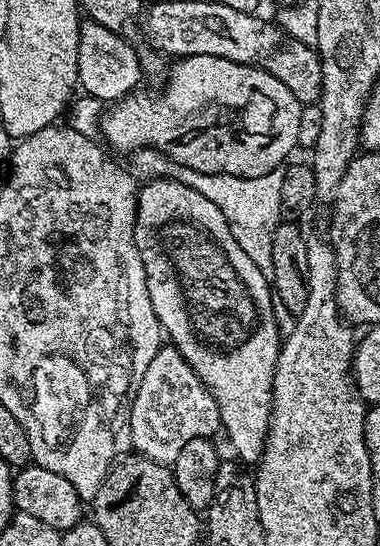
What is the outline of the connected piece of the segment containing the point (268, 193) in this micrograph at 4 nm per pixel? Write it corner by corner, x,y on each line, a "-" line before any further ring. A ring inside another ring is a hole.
140,148
127,157
126,169
134,180
152,180
167,178
190,186
197,193
204,195
224,214
233,238
240,245
240,250
247,254
266,279
272,276
272,239
282,222
282,203
280,202
281,183
284,182
285,169
277,167
268,174
256,178
244,179
243,176
230,174
203,174
191,167
180,166
155,148

